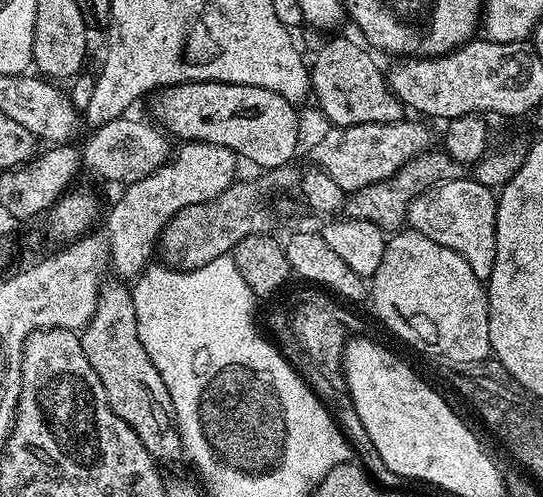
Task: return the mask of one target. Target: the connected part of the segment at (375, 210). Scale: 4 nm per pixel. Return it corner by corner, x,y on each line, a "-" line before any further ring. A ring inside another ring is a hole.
429,150
413,158
406,166
399,168
390,179
376,182
374,186
368,186
351,193
346,200
347,219
369,220
385,230
399,229
408,219
408,211
414,198
418,198
423,192
434,186
444,184
447,180
461,179
465,172
465,165
460,164
454,158
450,158
448,152

